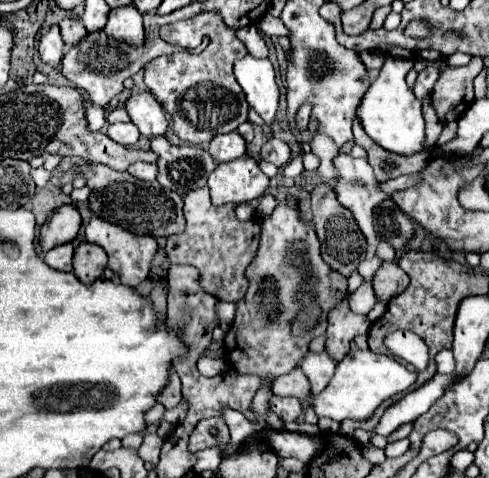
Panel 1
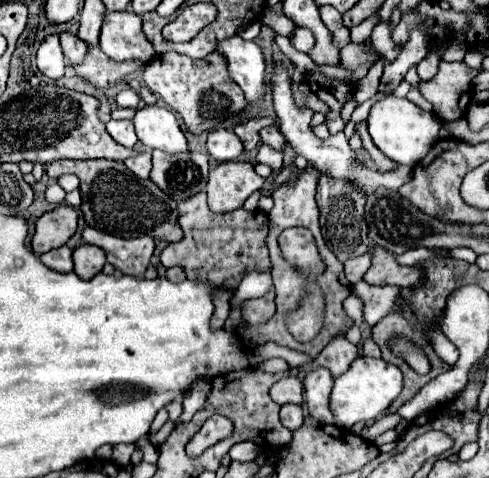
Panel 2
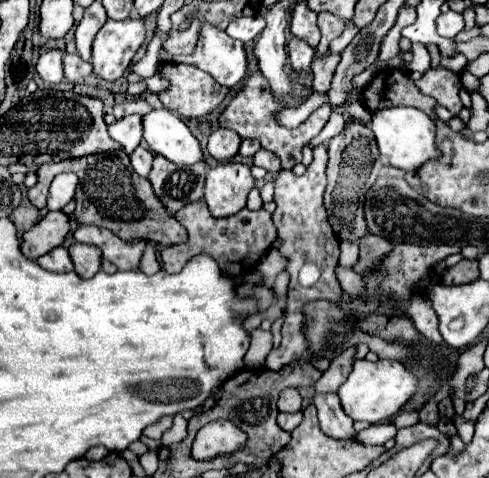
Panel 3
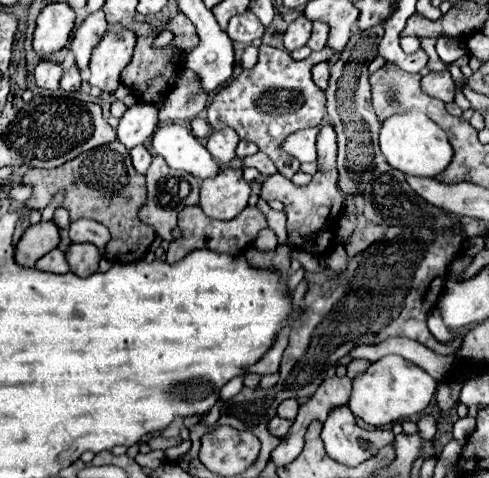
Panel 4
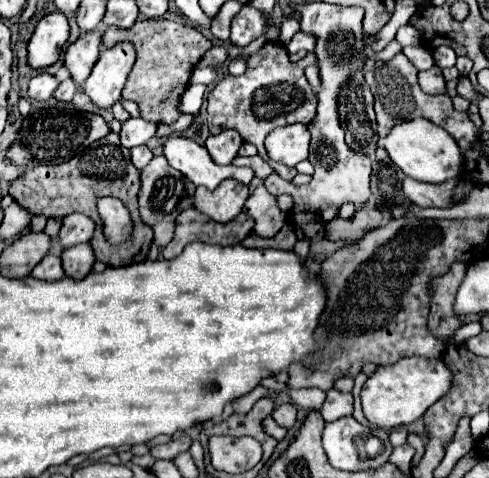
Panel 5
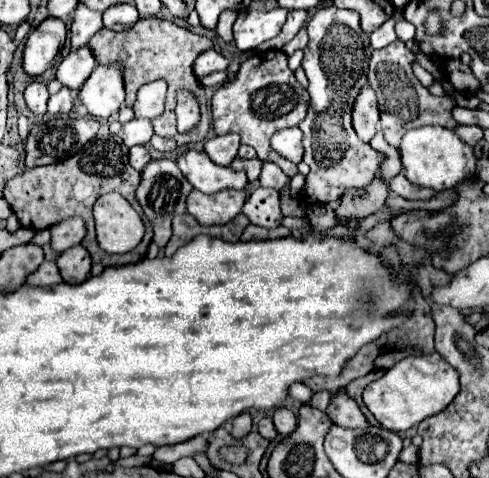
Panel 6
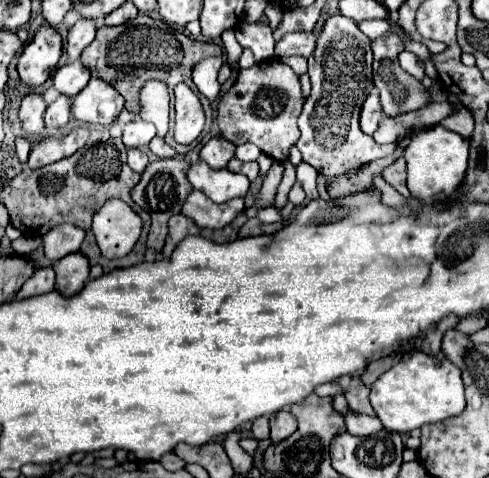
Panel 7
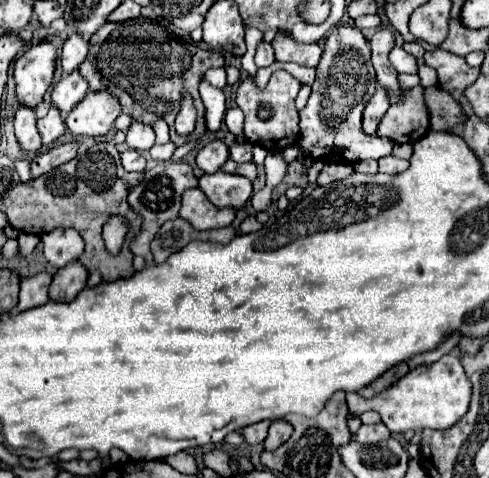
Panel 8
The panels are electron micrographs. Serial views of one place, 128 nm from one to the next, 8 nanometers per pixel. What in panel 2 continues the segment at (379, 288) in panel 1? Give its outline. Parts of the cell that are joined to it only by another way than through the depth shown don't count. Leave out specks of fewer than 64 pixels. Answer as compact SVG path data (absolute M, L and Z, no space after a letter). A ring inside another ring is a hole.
M376 248L372 266L364 274L364 280L372 286L392 284L392 286L406 288L406 286L416 286L422 280L422 274L420 274L420 268L400 266L390 252L386 252L384 248Z

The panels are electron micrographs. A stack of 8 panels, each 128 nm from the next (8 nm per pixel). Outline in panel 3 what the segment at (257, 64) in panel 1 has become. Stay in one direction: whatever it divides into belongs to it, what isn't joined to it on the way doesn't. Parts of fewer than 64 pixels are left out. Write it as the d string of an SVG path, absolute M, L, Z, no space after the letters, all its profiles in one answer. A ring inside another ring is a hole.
M204 24L200 30L200 40L192 56L171 56L162 48L161 62L188 62L194 64L216 78L218 84L230 86L230 82L242 82L248 76L248 56L244 42L230 38L226 32Z

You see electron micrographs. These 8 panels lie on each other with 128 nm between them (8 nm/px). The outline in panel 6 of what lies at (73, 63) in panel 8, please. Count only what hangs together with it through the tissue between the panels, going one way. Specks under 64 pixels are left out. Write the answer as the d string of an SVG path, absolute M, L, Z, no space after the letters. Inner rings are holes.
M78 4L76 12L74 12L72 26L70 26L72 48L84 46L100 28L102 28L102 12L88 10L88 6Z

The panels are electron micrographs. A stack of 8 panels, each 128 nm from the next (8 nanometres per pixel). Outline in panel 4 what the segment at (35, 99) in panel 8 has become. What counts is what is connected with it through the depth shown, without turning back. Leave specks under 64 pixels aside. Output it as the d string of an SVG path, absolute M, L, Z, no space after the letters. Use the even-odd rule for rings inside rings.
M52 2L42 8L36 30L34 30L34 50L40 56L48 56L64 48L74 28L74 10L66 2Z

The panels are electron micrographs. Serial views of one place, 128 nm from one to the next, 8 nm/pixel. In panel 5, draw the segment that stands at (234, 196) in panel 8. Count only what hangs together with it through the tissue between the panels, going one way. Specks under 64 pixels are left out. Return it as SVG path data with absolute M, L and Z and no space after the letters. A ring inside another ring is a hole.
M168 136L164 140L164 156L172 168L180 170L196 186L206 186L212 190L226 178L234 178L242 184L250 184L254 178L252 168L236 168L232 164L218 166L210 160L210 154L204 146L184 136Z

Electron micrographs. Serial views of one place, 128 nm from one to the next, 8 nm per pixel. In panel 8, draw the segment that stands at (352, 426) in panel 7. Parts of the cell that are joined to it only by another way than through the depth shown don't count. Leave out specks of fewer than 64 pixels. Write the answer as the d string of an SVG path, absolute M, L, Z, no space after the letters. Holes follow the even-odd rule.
M382 422L362 424L354 434L354 440L360 444L374 444L374 442L380 442L384 438L390 438L390 430Z

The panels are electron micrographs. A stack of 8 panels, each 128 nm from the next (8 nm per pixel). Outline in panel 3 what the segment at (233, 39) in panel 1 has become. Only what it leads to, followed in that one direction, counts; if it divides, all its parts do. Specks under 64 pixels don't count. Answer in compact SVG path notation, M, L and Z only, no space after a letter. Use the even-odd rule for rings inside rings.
M158 64L156 72L170 82L170 86L166 90L158 92L160 102L164 104L164 108L168 108L184 118L204 118L204 116L212 114L222 104L222 100L230 94L230 88L216 84L216 80L212 80L212 76L208 76L208 72L196 68L194 64Z

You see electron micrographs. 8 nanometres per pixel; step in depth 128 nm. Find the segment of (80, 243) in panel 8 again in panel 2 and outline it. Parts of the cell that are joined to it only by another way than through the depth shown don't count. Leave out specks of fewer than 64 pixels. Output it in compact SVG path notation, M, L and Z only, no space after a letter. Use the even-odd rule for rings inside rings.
M86 226L82 232L84 242L100 246L108 262L126 276L144 276L144 270L150 262L150 252L154 252L154 240L150 236L138 236L138 238L118 238L106 232L100 232L92 226Z

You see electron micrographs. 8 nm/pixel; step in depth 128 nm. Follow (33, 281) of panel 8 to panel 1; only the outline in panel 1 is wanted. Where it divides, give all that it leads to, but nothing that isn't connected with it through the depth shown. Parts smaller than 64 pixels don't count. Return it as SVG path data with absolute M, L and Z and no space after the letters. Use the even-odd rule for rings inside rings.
M68 242L64 246L56 246L44 254L44 262L52 266L54 270L62 272L72 272L72 256L74 256L74 246Z

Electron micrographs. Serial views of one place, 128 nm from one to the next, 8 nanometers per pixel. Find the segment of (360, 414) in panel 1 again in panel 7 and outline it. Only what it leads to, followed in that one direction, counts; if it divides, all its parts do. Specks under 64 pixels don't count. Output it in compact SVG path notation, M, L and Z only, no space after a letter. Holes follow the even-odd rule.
M420 350L404 352L402 360L372 384L370 404L376 410L382 426L398 434L412 432L422 424L440 422L444 418L456 416L466 406L460 370L442 354L426 354ZM410 394L418 398L406 398Z

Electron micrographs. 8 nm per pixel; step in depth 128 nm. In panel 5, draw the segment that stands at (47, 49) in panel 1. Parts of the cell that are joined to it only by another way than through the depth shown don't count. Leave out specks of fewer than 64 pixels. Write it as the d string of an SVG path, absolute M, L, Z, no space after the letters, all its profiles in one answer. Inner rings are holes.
M40 72L38 76L34 76L30 80L30 88L28 88L28 96L36 98L36 100L48 100L54 94L54 88L58 86L56 76L48 74L48 72Z

